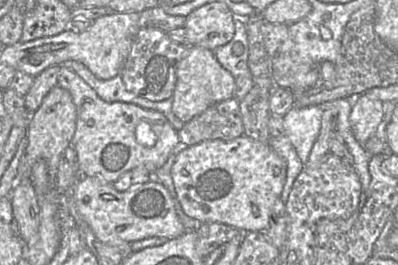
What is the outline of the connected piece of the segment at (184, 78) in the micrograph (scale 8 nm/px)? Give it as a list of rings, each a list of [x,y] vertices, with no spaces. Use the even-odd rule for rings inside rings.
[[[188,46],[176,70],[176,86],[172,96],[172,111],[182,122],[187,123],[210,106],[234,98],[236,79],[221,66],[213,51]]]

